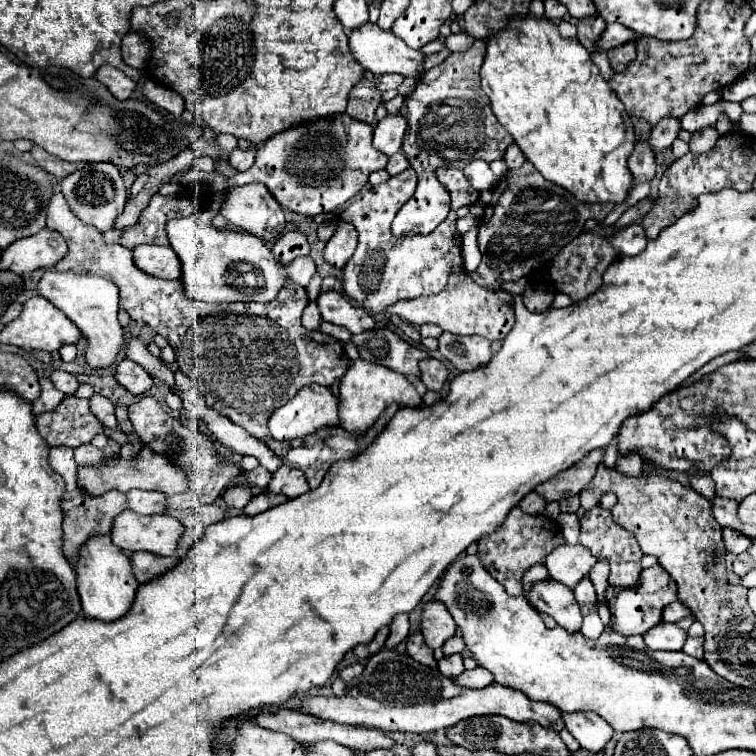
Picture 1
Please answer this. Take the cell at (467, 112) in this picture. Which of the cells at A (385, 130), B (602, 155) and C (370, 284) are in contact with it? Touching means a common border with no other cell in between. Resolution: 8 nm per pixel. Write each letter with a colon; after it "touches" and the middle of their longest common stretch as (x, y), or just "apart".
A: touches (404, 131)
B: touches (488, 96)
C: touches (449, 167)

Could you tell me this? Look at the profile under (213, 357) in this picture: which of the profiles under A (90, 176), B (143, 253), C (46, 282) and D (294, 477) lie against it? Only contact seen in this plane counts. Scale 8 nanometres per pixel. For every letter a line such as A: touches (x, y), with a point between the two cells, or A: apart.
A: touches (76, 213)
B: touches (149, 274)
C: touches (97, 275)
D: touches (301, 471)

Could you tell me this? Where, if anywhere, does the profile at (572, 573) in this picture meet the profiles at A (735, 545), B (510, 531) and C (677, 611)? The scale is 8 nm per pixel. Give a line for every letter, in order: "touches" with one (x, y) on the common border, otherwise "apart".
A: apart
B: touches (552, 550)
C: apart

